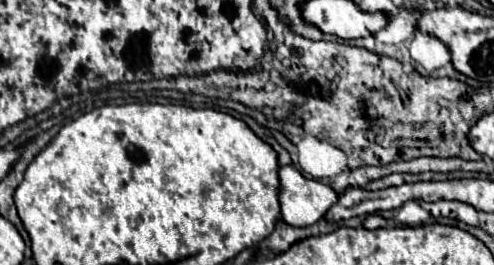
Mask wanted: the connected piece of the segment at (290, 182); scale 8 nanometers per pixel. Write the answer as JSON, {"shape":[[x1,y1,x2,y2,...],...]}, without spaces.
{"shape":[[284,165,278,171,280,179,280,217,292,227,308,227,324,217,338,201,338,193,310,177,304,177,294,165]]}

